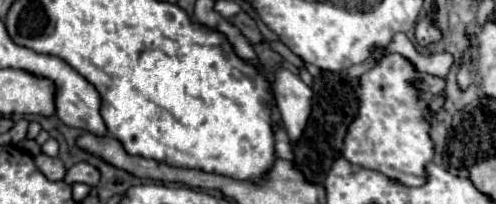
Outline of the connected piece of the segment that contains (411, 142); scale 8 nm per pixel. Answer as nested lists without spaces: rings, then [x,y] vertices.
[[[373,48],[375,64],[359,78],[357,84],[357,118],[349,124],[349,134],[345,136],[343,156],[361,168],[373,168],[389,178],[401,180],[407,186],[423,186],[427,182],[425,164],[433,158],[433,140],[431,140],[431,124],[429,118],[441,108],[441,98],[445,98],[445,80],[439,76],[431,76],[427,72],[419,72],[405,56],[401,54],[385,54],[383,48]]]

